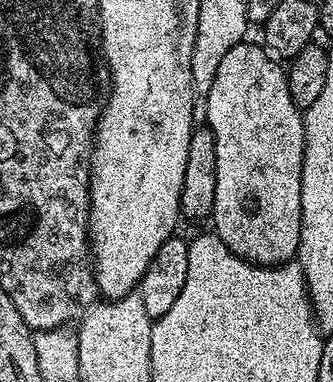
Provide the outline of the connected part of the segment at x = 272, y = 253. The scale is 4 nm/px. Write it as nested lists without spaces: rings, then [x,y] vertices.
[[[242,43],[242,44],[240,44],[240,45],[236,45],[236,46],[235,46],[235,47],[231,47],[231,51],[227,51],[227,55],[223,55],[223,59],[222,59],[222,60],[221,60],[221,61],[220,61],[220,62],[219,62],[219,71],[215,71],[215,83],[211,83],[211,91],[210,91],[210,92],[209,92],[209,93],[208,93],[208,94],[207,94],[207,96],[206,96],[206,97],[205,97],[205,98],[204,98],[204,99],[203,99],[203,105],[205,105],[205,117],[206,117],[206,119],[207,119],[207,120],[209,120],[209,121],[206,121],[206,122],[207,122],[207,128],[209,128],[209,130],[211,130],[211,131],[212,131],[212,132],[213,132],[213,133],[214,133],[214,135],[216,135],[216,137],[217,137],[217,138],[216,138],[216,139],[215,139],[215,203],[214,203],[214,204],[213,204],[213,212],[212,212],[212,214],[211,214],[211,222],[212,222],[212,221],[213,221],[213,225],[211,225],[211,229],[212,229],[212,232],[214,232],[214,233],[216,233],[216,234],[217,234],[217,237],[218,237],[218,238],[219,238],[219,239],[223,239],[223,243],[227,243],[227,247],[228,247],[228,248],[229,248],[229,250],[230,250],[230,251],[231,251],[231,252],[233,252],[233,253],[234,253],[234,254],[235,254],[235,255],[239,255],[239,256],[240,256],[240,257],[242,257],[242,259],[244,259],[244,261],[249,261],[249,262],[251,262],[251,263],[252,263],[252,264],[253,264],[253,265],[284,265],[284,264],[286,264],[286,263],[289,263],[289,262],[292,262],[292,261],[293,261],[293,260],[294,260],[294,258],[296,258],[296,256],[297,256],[297,248],[298,248],[298,247],[299,247],[299,243],[300,243],[300,242],[301,242],[301,172],[302,172],[302,171],[303,171],[303,151],[304,151],[304,150],[305,150],[305,119],[304,119],[304,116],[303,116],[303,110],[302,110],[302,109],[301,109],[301,108],[300,108],[300,107],[298,107],[298,105],[297,105],[297,104],[296,104],[296,103],[295,103],[295,99],[291,99],[291,91],[290,91],[290,90],[289,90],[289,84],[288,84],[288,83],[287,83],[287,69],[286,69],[286,66],[285,66],[285,65],[284,65],[284,64],[282,64],[282,62],[281,62],[281,61],[280,61],[280,60],[278,60],[278,58],[277,58],[277,57],[276,57],[276,56],[274,56],[274,54],[272,54],[272,53],[270,53],[270,52],[269,52],[269,50],[268,50],[268,49],[266,49],[266,48],[264,48],[264,47],[262,47],[262,46],[261,46],[261,45],[260,45],[260,44],[257,44],[257,45],[258,45],[258,46],[257,46],[257,45],[249,45],[249,44],[250,44],[250,43]]]

